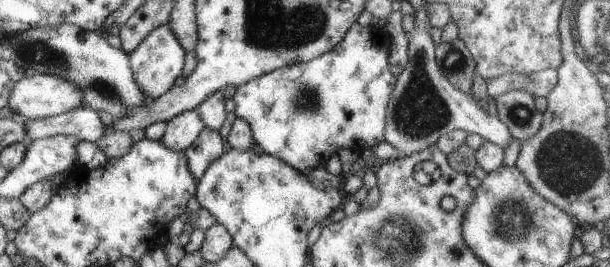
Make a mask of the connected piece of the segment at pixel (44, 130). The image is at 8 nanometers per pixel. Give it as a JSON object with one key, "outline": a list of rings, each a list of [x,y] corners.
{"outline":[[[80,105],[78,108],[55,117],[44,117],[26,121],[28,141],[53,137],[54,135],[73,136],[79,141],[95,143],[105,134],[99,112]]]}

